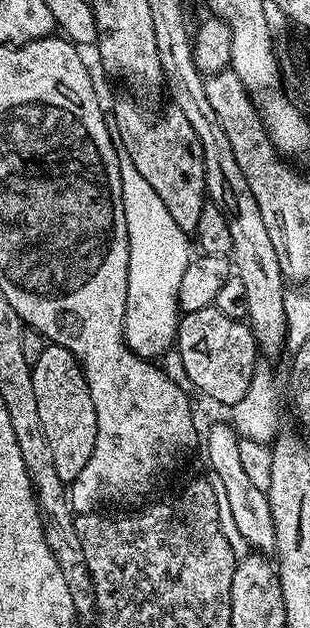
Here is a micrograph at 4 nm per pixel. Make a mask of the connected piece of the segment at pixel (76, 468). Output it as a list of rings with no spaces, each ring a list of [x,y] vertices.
[[[55,345],[45,346],[42,357],[32,364],[32,380],[34,381],[34,397],[38,400],[38,417],[42,420],[42,429],[46,433],[46,441],[50,445],[50,458],[54,460],[54,470],[65,485],[70,485],[86,469],[86,461],[90,461],[90,453],[94,453],[94,445],[98,437],[98,417],[94,413],[94,401],[90,397],[88,382],[80,363],[66,349]]]

